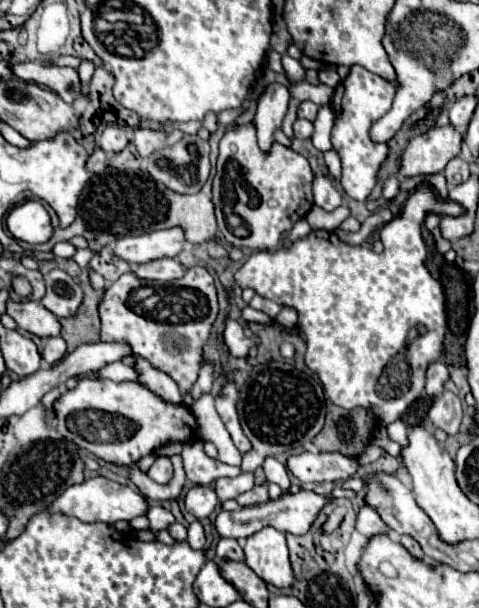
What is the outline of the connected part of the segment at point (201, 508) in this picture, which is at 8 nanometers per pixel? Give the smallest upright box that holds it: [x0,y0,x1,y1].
[185,485,219,519]

